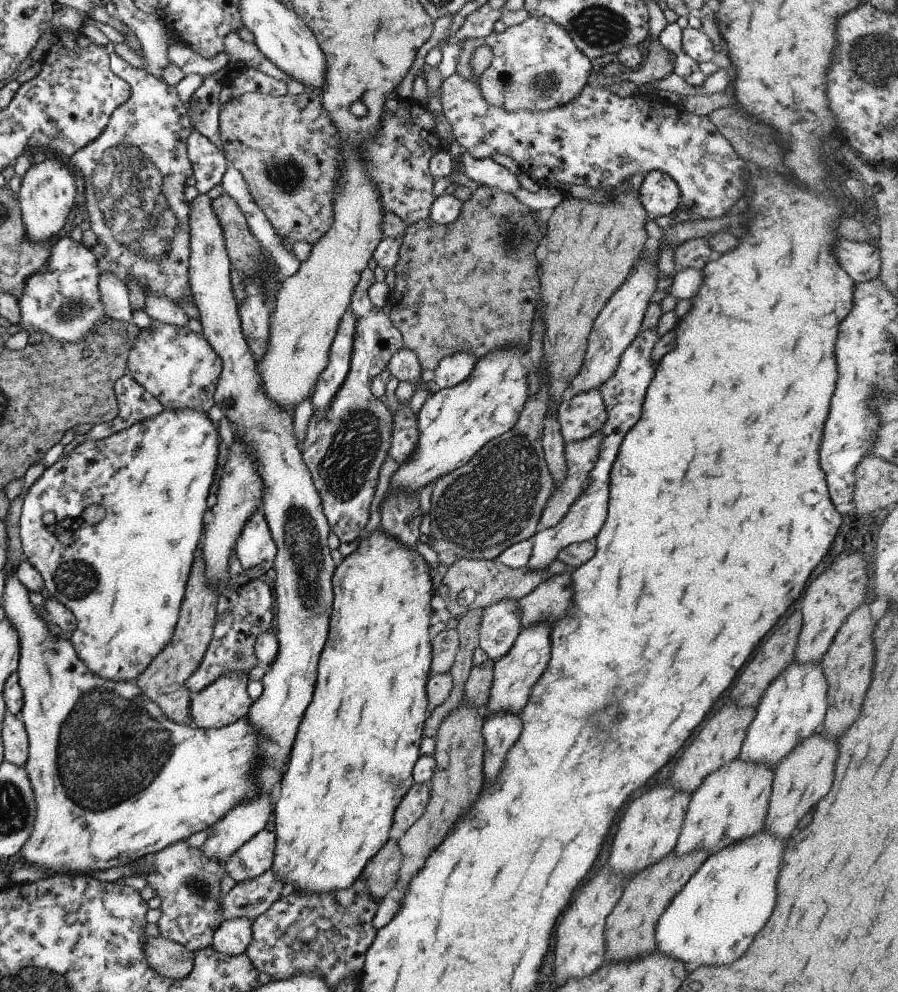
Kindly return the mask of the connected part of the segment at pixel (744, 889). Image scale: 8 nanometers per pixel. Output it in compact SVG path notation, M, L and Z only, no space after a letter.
M761 830L756 836L707 856L657 920L654 929L657 952L685 964L685 970L695 970L697 966L725 966L737 960L753 936L763 928L775 904L775 878L783 852L783 844L775 838Z

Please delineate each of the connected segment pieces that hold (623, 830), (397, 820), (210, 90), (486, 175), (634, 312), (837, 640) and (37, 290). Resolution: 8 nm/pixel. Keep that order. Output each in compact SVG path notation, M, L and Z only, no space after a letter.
M665 785L655 786L643 792L639 798L633 798L617 822L607 868L611 872L621 872L621 876L633 877L665 859L674 850L689 800L688 793L665 788Z
M414 783L395 808L392 826L405 832L411 824L414 824L426 808L429 792L428 784Z
M213 75L207 76L185 105L192 130L199 132L223 153L219 140L218 95L221 88L220 82L217 82Z
M462 148L460 160L456 166L469 180L485 187L495 188L505 193L515 192L520 188L517 178L509 170L505 170L490 158L472 158L469 152L463 151Z
M638 259L630 271L629 276L621 287L609 298L608 302L601 308L595 318L589 336L587 336L587 347L583 356L583 363L579 368L577 377L563 391L562 402L569 401L579 393L598 389L615 373L621 354L625 348L637 337L641 329L641 320L645 315L649 298L656 291L655 284L660 278L656 262Z
M864 600L857 608L853 608L853 612L849 612L849 616L843 620L843 624L835 632L827 652L820 659L827 686L827 714L825 714L825 722L823 722L823 734L829 738L839 738L859 716L859 708L861 708L863 696L865 696L869 680L871 680L871 660L873 660L871 628L873 628L873 620L867 600Z
M71 236L58 237L50 247L45 268L24 281L23 293L16 300L19 321L17 326L7 327L6 332L13 336L17 332L28 335L38 331L62 343L85 340L95 330L95 324L106 319L97 290L99 274L96 258L89 249L71 240Z

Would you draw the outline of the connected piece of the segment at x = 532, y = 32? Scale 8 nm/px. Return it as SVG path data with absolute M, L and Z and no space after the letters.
M545 17L525 18L521 24L509 26L501 34L492 31L484 38L465 39L459 50L455 74L471 80L474 75L469 58L482 44L489 46L493 56L489 67L477 77L477 88L487 104L503 108L505 112L545 112L569 104L591 77L590 61L571 42L565 29Z

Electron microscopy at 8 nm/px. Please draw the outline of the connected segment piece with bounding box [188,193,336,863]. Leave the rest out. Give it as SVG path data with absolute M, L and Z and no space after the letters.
M205 193L198 194L188 204L189 292L191 292L193 305L199 311L198 321L201 323L201 333L213 352L221 360L221 370L214 389L213 403L221 411L221 414L229 420L233 435L236 433L242 438L245 452L251 456L251 460L255 464L257 476L261 478L261 484L263 484L263 488L261 488L261 511L276 547L275 559L273 560L275 584L273 584L272 592L275 592L275 612L277 612L275 614L275 628L277 630L273 633L278 643L277 656L261 678L261 685L263 686L261 696L255 702L252 702L245 717L248 724L255 730L256 736L259 737L256 741L256 775L252 776L252 780L256 781L254 786L258 789L258 794L255 797L240 801L220 820L210 825L206 829L207 839L199 848L206 860L223 863L255 834L269 825L269 815L274 810L274 806L271 806L271 788L277 782L279 783L282 778L294 737L307 709L307 704L311 700L311 694L313 694L317 660L319 660L321 648L327 640L329 612L332 610L331 576L336 567L330 558L330 550L327 547L328 523L323 515L321 502L311 481L309 470L303 464L300 451L297 450L296 438L292 429L293 411L278 408L260 390L260 377L256 370L256 362L241 333L238 306L235 298L233 298L230 282L230 274L233 270L227 257L227 250L225 250L223 230L221 230L217 216L213 214L211 200Z

